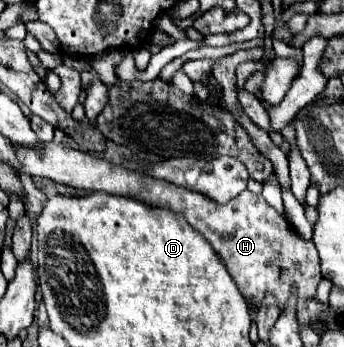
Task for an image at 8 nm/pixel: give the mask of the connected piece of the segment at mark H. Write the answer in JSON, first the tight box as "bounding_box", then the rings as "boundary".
{"bounding_box":[16,142,328,326],"boundary":[[[48,142],[44,144],[42,152],[32,152],[32,148],[16,146],[16,152],[20,156],[24,174],[46,176],[58,184],[68,184],[74,188],[102,190],[108,194],[112,192],[116,196],[134,198],[150,206],[170,208],[182,214],[188,220],[188,224],[194,226],[194,230],[198,230],[212,244],[212,248],[228,268],[230,276],[238,284],[240,292],[244,296],[254,298],[258,306],[266,292],[272,292],[280,300],[280,306],[284,306],[284,302],[290,296],[290,288],[296,288],[296,292],[300,294],[298,300],[300,326],[310,326],[312,322],[316,322],[316,316],[328,310],[320,308],[320,304],[314,302],[316,286],[322,280],[316,246],[310,240],[302,240],[262,196],[256,196],[246,190],[238,196],[238,200],[232,200],[232,204],[220,206],[188,188],[176,188],[174,184],[168,184],[164,180],[152,180],[144,174],[126,170],[122,166],[114,166],[108,160],[94,158],[86,152],[72,150],[62,144]]]}

